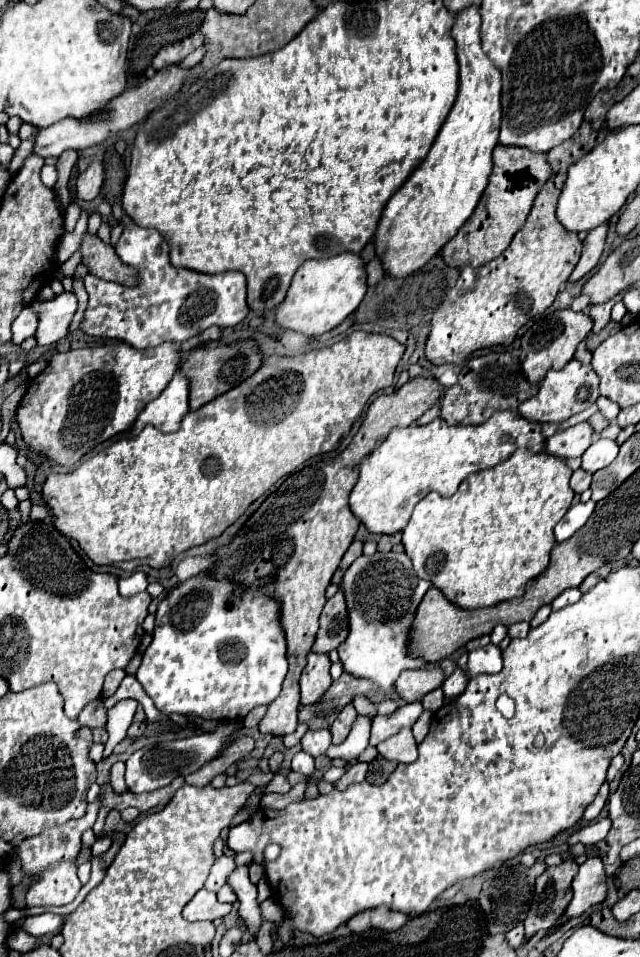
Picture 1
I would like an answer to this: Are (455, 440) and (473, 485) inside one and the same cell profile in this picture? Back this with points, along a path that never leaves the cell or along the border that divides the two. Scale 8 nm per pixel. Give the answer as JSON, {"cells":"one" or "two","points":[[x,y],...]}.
{"cells":"two","points":[[434,492],[443,497],[453,496],[458,486],[468,476],[482,470],[494,468],[494,466],[506,460]]}

